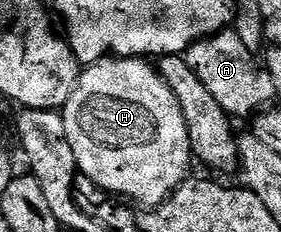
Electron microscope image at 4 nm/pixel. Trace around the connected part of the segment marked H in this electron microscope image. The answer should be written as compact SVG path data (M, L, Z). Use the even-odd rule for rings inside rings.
M104 58L84 67L79 73L79 81L73 90L73 94L69 98L69 102L61 109L63 125L65 126L65 134L69 146L73 150L73 158L75 159L75 167L84 176L88 176L99 188L105 189L107 192L116 192L119 196L125 196L129 200L142 202L147 206L158 206L183 183L188 179L187 172L193 165L193 153L191 150L191 139L189 138L189 130L185 114L181 110L181 106L173 90L169 88L165 82L165 78L159 72L158 67L154 63L148 62L143 58Z

